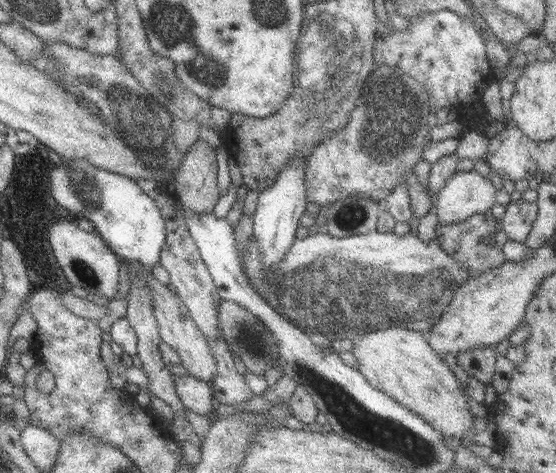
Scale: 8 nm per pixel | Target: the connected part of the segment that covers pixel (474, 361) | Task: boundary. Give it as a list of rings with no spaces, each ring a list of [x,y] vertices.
[[[483,347],[481,350],[457,354],[457,364],[471,377],[481,383],[491,384],[496,371],[498,353],[495,347]]]

